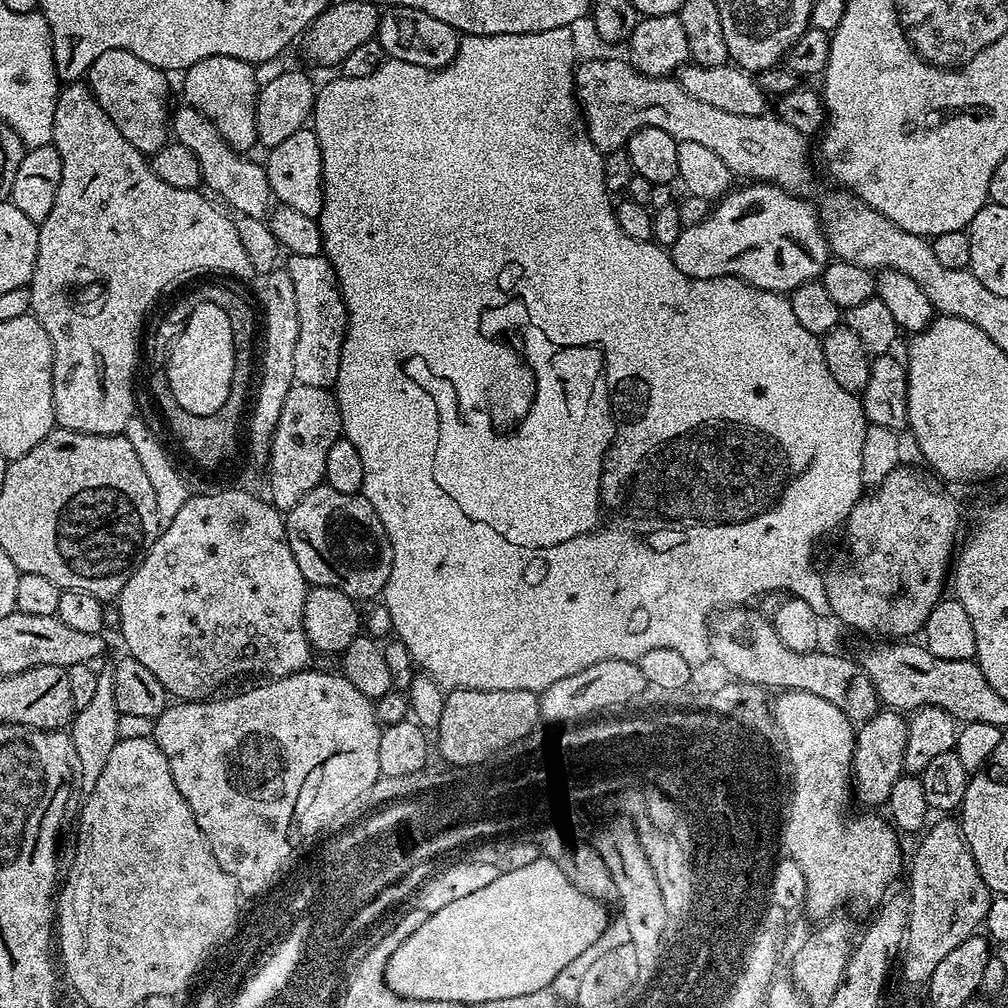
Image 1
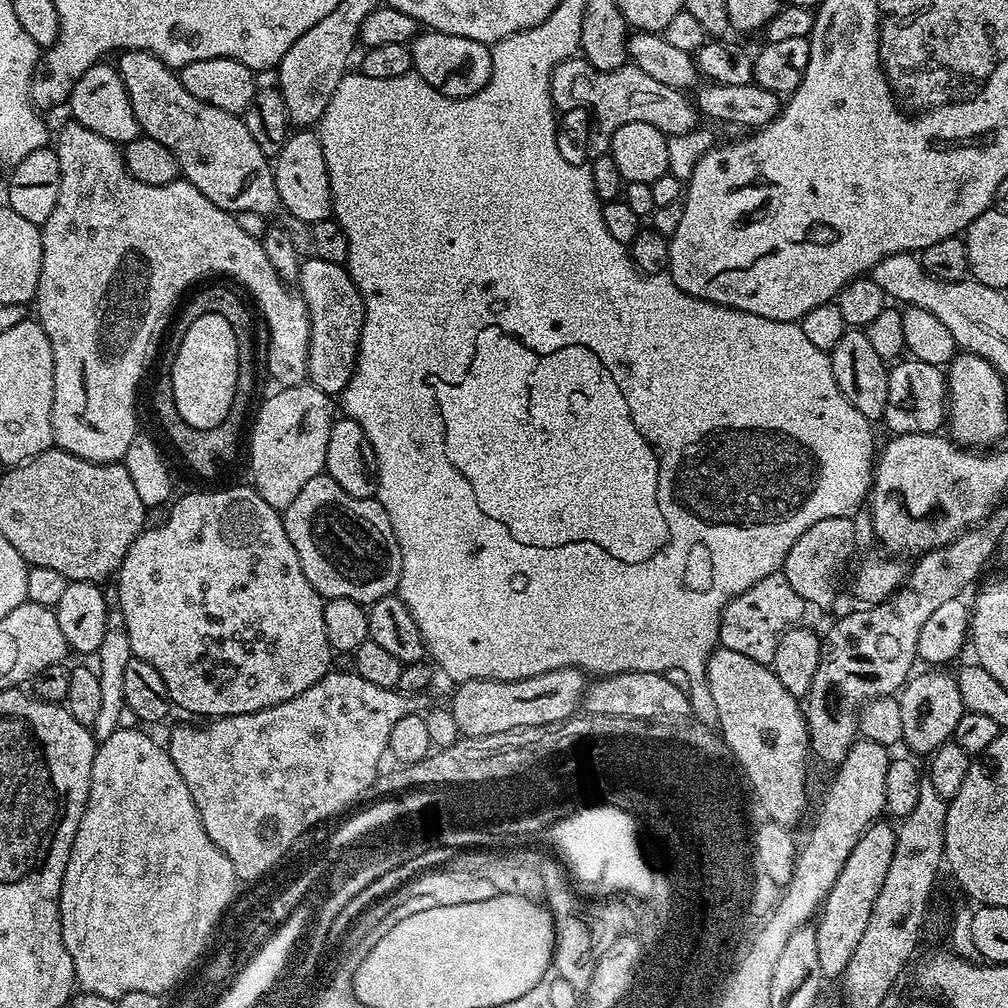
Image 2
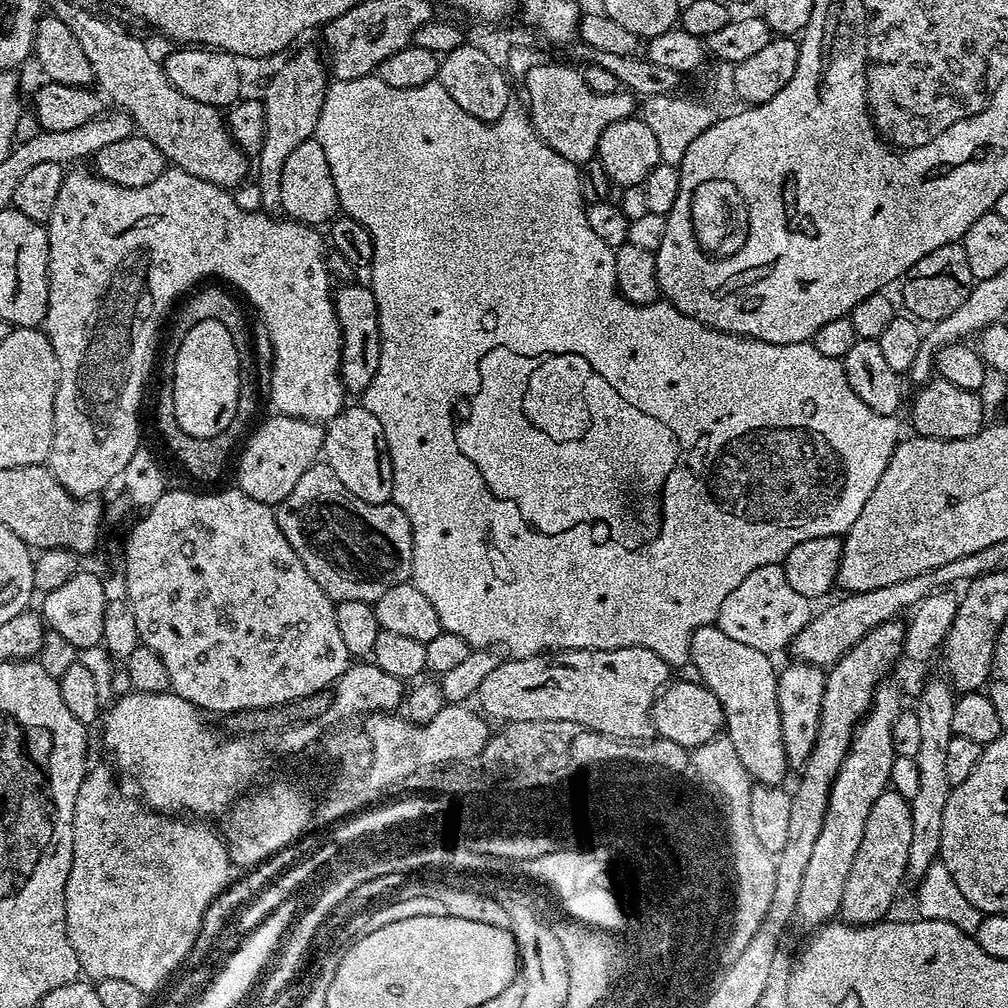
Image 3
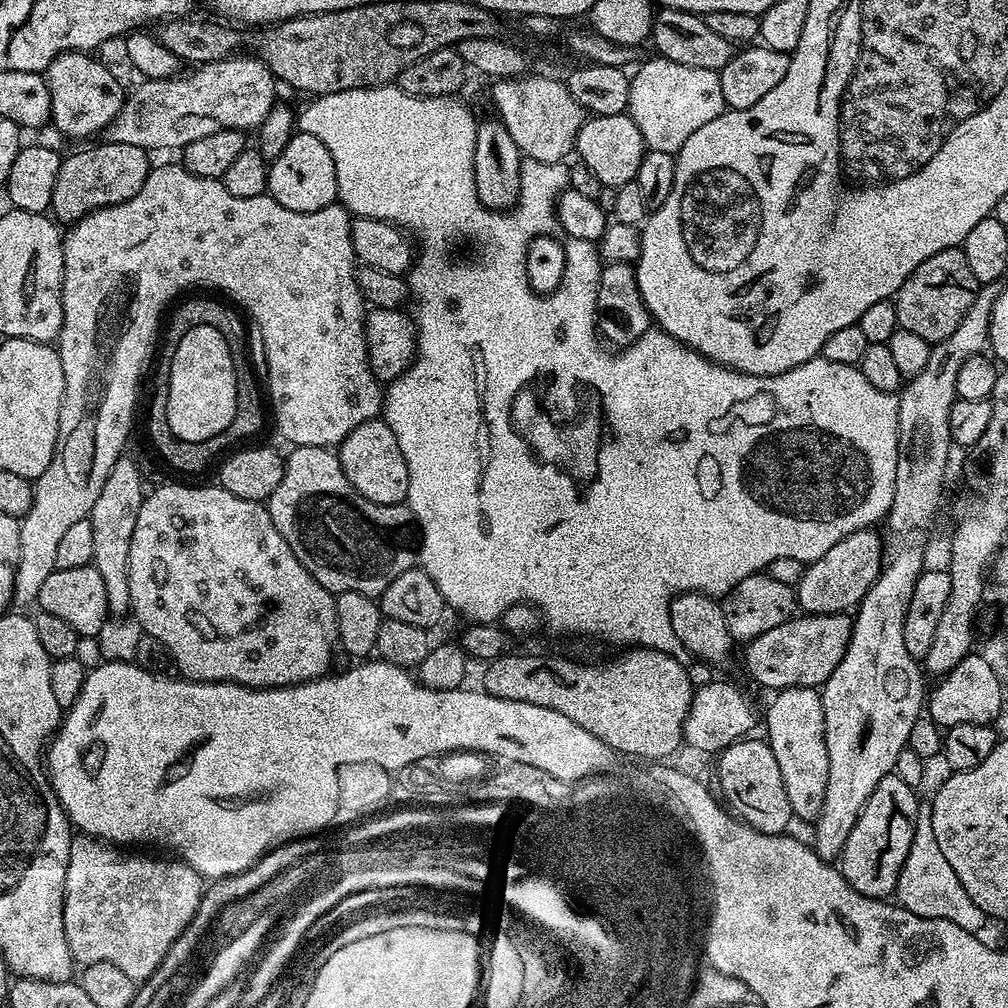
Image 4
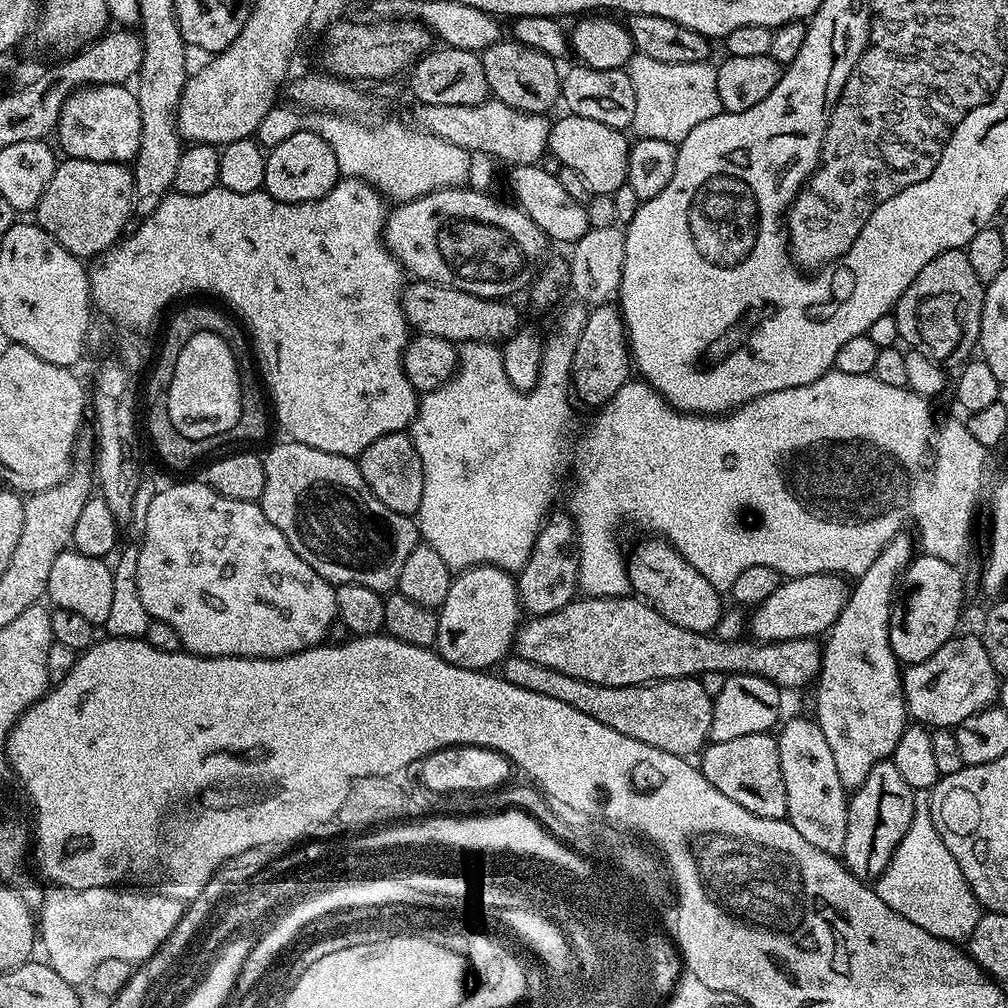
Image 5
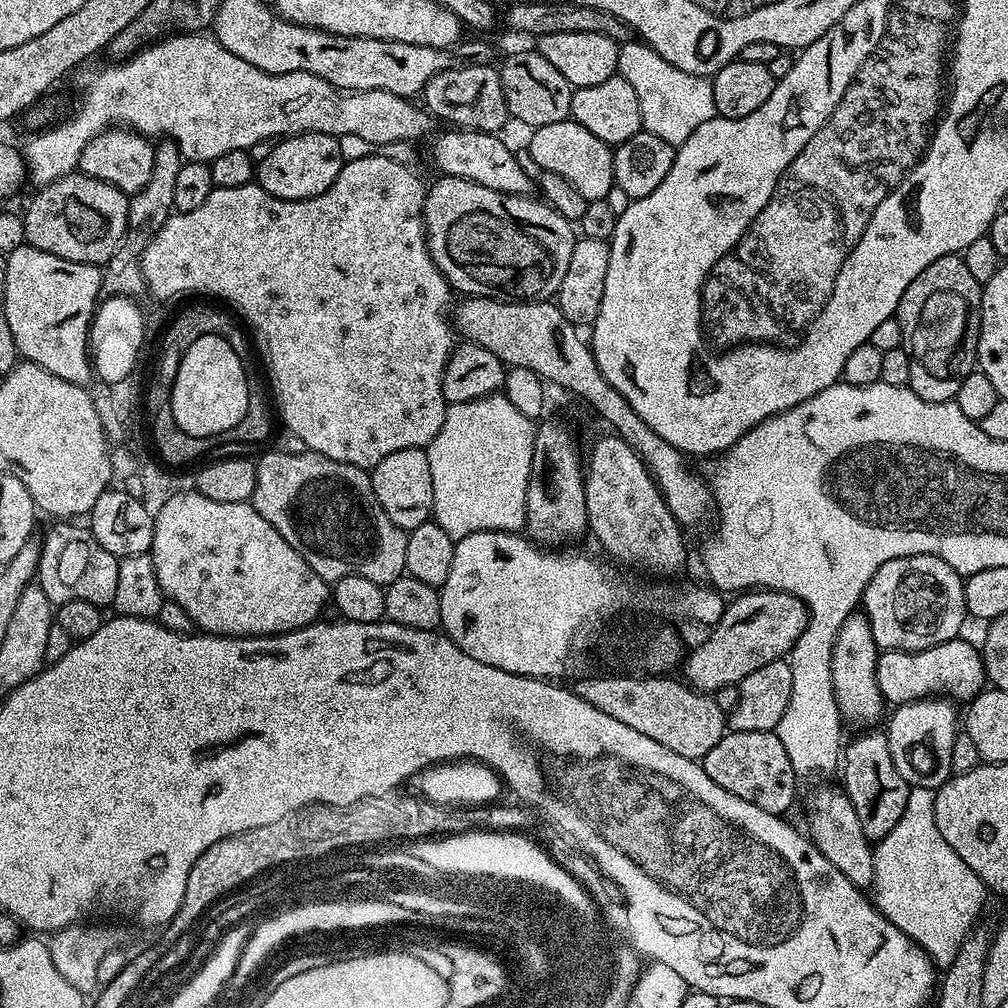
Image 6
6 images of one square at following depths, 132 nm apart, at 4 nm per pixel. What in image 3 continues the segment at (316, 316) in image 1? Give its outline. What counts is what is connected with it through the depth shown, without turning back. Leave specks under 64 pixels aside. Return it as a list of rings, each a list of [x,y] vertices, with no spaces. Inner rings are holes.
[[[360,282],[341,283],[334,292],[336,317],[340,323],[340,381],[344,383],[345,393],[362,394],[370,386],[370,378],[378,370],[380,357],[380,327],[378,326],[378,306],[371,287],[360,285]]]

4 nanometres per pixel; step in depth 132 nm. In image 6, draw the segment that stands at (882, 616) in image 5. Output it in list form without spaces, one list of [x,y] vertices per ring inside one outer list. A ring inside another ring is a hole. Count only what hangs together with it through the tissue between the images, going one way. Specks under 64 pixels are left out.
[[[853,614],[842,622],[842,630],[838,630],[838,638],[834,642],[834,654],[830,658],[832,671],[832,689],[836,706],[841,717],[852,724],[872,726],[880,715],[885,715],[886,701],[878,690],[876,677],[876,657],[878,649],[874,642],[874,634],[870,634],[870,622],[863,614]]]

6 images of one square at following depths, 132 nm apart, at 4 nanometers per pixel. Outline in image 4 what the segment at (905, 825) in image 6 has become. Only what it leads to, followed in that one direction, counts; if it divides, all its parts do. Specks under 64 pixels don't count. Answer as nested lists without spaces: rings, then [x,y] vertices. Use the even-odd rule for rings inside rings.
[[[921,803],[918,810],[914,842],[910,842],[910,854],[906,854],[906,862],[898,874],[894,896],[901,908],[922,918],[942,918],[946,922],[954,922],[954,926],[962,926],[962,930],[967,932],[979,933],[980,927],[986,923],[984,912],[974,906],[974,898],[966,894],[962,882],[958,882],[958,874],[954,874],[950,862],[946,862],[942,849],[938,847],[938,838],[934,838],[931,803]]]

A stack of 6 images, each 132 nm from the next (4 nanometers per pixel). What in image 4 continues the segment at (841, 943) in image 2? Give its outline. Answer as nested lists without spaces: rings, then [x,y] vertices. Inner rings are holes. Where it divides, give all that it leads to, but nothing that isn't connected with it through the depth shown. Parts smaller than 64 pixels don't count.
[[[890,775],[874,786],[874,794],[866,798],[866,806],[846,838],[846,846],[838,857],[838,867],[846,882],[858,894],[875,900],[891,897],[896,890],[898,874],[910,854],[910,842],[914,842],[914,830],[921,801],[916,800],[917,789],[906,786],[902,778]]]

